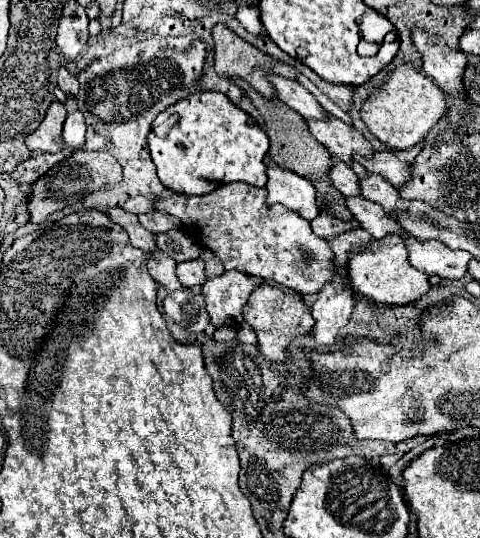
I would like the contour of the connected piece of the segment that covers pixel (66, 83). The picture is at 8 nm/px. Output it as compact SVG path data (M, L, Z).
M65 67L59 69L59 77L57 77L57 83L59 83L59 89L65 93L65 95L77 95L77 89L79 89L79 83L77 83L77 77L71 75Z

